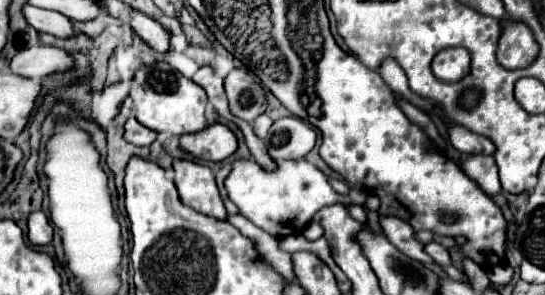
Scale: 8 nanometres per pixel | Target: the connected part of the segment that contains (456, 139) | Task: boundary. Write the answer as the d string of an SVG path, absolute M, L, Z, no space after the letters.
M450 126L448 132L450 132L452 146L456 150L464 152L464 154L470 154L470 156L474 156L474 154L494 154L494 150L496 150L496 146L490 138L486 138L482 134L474 134L474 132L470 132L462 126Z

